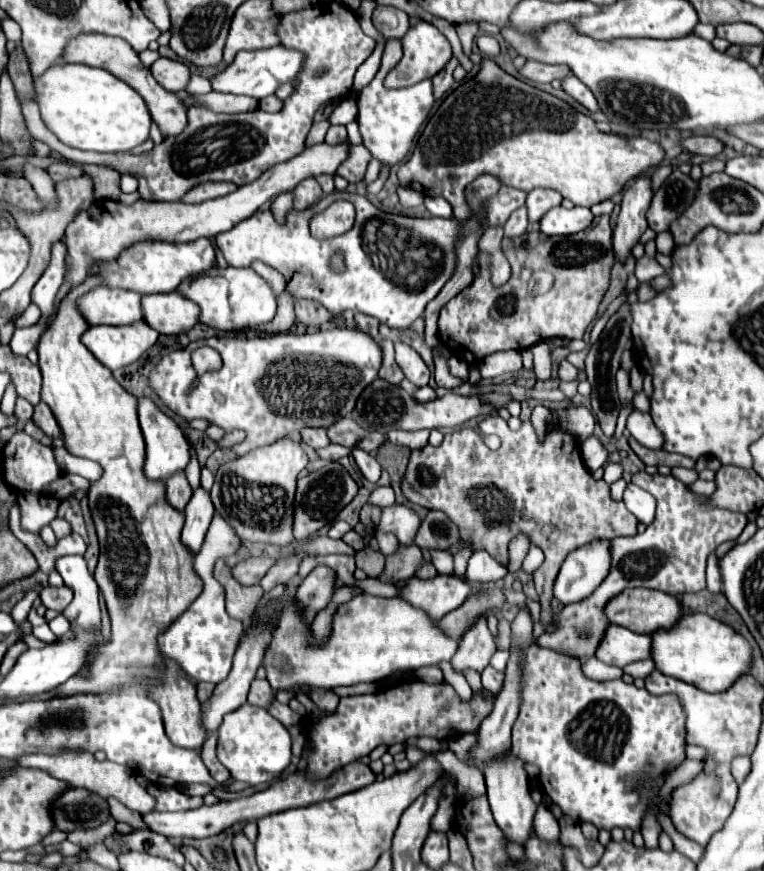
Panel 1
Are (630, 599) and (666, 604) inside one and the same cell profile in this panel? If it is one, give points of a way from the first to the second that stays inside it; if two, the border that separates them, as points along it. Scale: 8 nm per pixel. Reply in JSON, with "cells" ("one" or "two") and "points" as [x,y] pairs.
{"cells":"one","points":[[656,602]]}

